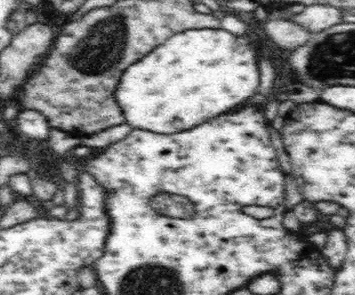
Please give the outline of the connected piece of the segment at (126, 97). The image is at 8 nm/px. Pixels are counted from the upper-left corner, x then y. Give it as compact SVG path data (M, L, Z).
M202 28L176 33L159 48L155 48L145 60L133 64L117 88L117 102L123 108L127 124L133 128L143 128L159 134L169 134L189 130L207 122L213 116L233 110L247 98L257 94L259 88L259 64L257 54L261 44L249 36L235 36L224 29Z

